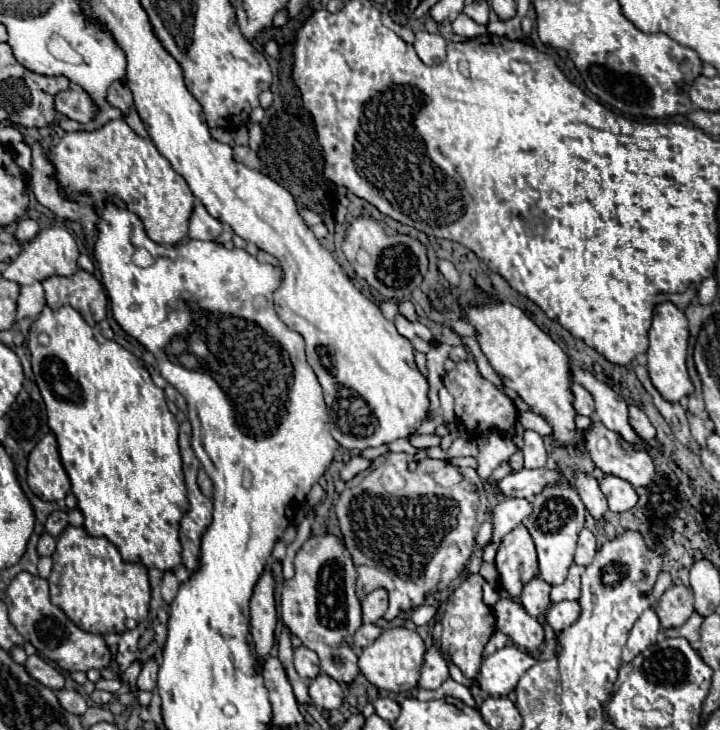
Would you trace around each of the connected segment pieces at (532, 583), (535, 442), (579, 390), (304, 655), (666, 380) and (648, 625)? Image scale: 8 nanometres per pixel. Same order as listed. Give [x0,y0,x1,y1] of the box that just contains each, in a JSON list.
[[520,575,550,617],[524,431,546,469],[570,383,594,415],[294,645,320,679],[646,301,694,403],[622,609,660,661]]

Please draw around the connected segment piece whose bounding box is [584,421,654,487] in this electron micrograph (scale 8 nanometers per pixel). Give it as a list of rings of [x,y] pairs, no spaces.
[[[594,421],[584,431],[584,447],[598,469],[602,469],[604,473],[616,475],[620,479],[626,479],[634,487],[646,487],[654,477],[654,463],[652,463],[652,457],[648,455],[648,451],[634,449],[634,445],[626,445],[626,441],[622,441],[622,437],[618,437],[618,433],[606,429],[602,425],[602,421]]]

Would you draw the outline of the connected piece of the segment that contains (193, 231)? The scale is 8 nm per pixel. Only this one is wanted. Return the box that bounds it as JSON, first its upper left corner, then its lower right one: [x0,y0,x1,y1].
[190,201,222,241]

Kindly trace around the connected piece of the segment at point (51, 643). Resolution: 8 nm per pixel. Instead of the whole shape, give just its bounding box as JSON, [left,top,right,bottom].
[4,571,112,673]

